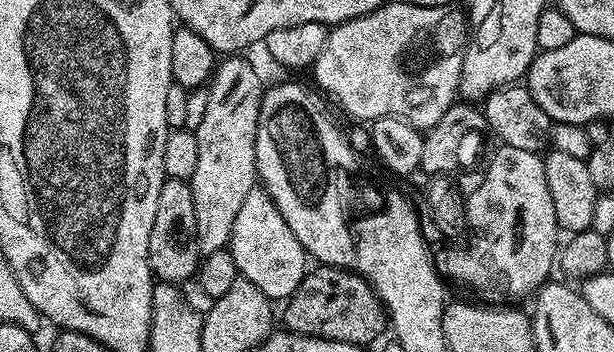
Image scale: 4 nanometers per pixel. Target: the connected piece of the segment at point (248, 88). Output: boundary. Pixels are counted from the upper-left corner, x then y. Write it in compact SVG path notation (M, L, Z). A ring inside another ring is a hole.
M226 56L217 63L208 84L208 109L200 128L194 131L200 148L196 172L188 180L192 204L196 207L196 236L203 255L229 247L232 224L240 212L248 192L259 181L256 168L256 128L260 120L260 104L264 85L245 56Z

